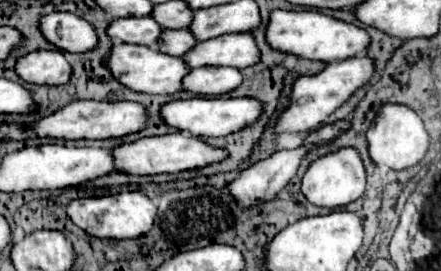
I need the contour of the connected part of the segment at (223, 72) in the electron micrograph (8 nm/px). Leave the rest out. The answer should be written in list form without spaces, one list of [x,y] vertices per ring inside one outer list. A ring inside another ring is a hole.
[[[198,67],[184,77],[186,91],[196,95],[226,95],[244,81],[244,75],[236,67]]]

